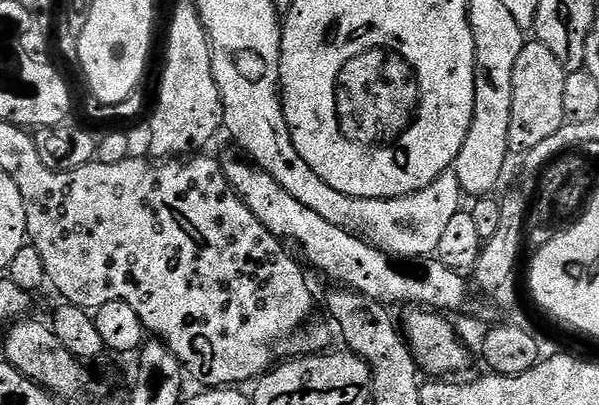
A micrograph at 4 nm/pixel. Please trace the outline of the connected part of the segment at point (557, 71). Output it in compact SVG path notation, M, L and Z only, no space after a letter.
M528 39L524 43L521 55L517 57L517 63L513 70L513 118L509 122L509 153L526 154L533 150L533 146L538 146L545 142L545 138L550 138L561 130L565 123L564 91L567 71L557 62L557 54L549 50L549 46L542 44L540 40Z

